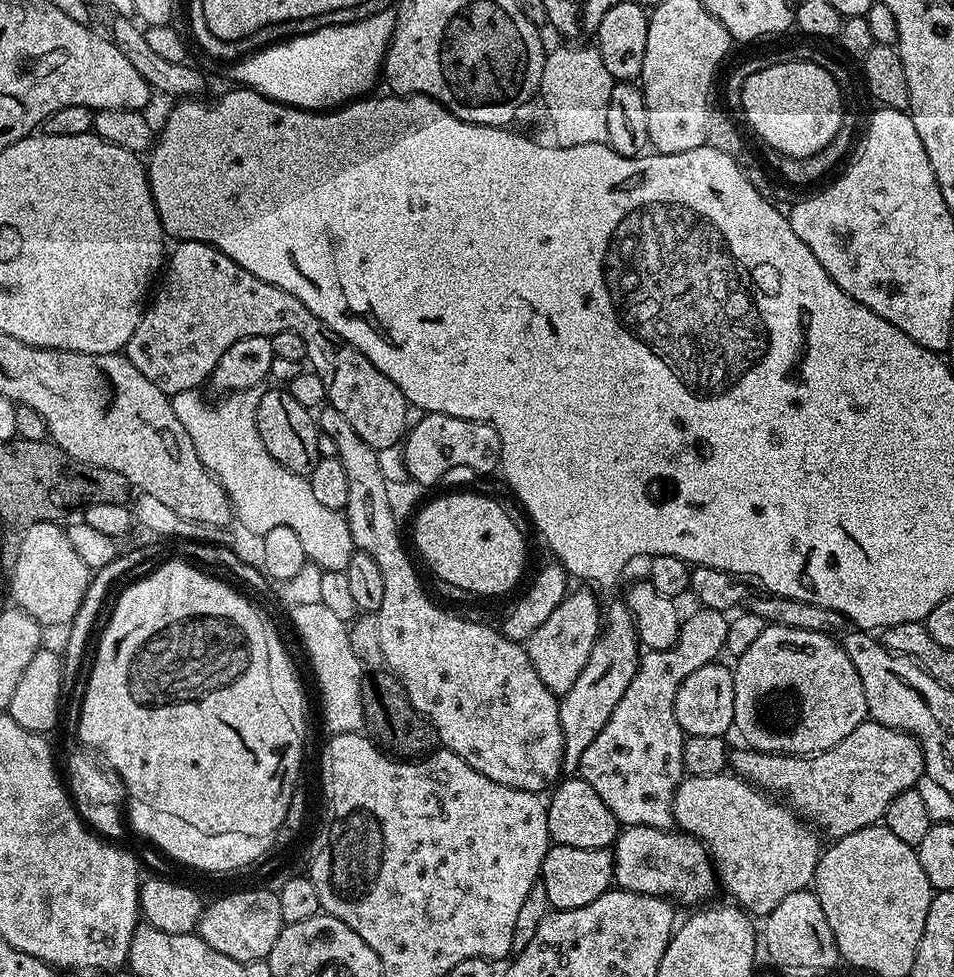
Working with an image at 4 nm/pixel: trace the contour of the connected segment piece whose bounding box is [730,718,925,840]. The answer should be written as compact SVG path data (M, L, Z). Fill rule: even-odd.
M871 718L865 720L864 723L858 725L854 730L850 730L850 734L846 738L842 738L842 742L838 742L838 746L834 746L825 752L817 752L814 756L779 756L777 752L760 752L757 748L740 746L737 752L735 749L735 751L731 753L730 768L741 780L748 781L749 784L753 784L755 788L760 789L761 792L765 794L775 794L777 797L783 798L807 823L815 826L825 837L828 835L828 838L832 840L840 840L846 834L854 834L854 830L862 830L863 828L869 828L872 824L881 823L886 814L886 810L890 806L890 802L894 802L894 798L898 798L898 794L902 794L911 788L916 788L920 781L925 779L924 755L920 749L919 742L910 734L899 732L890 726L882 726L878 721Z

